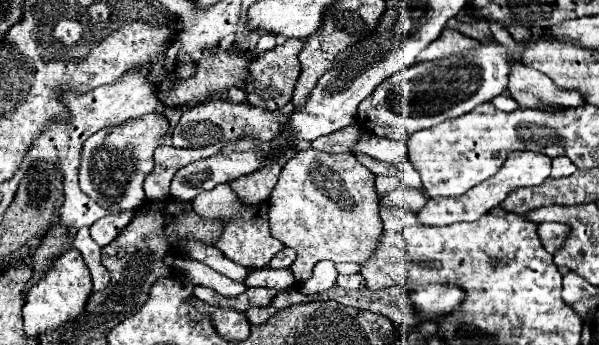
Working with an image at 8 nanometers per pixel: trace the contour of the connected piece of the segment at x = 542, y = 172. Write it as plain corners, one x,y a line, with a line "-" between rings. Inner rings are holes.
532,150
510,152
506,162
502,164
500,172
496,172
496,176
484,180
484,184
478,184
476,188
470,188
464,196
444,198
444,200
428,200
428,204
418,212
418,220
424,226
438,226
438,228
450,226
450,224
460,222
460,220
478,220
482,214
490,212
494,206
498,206
508,196
508,192
512,192
514,188
538,186
548,176
550,176
550,158
546,154
532,152

